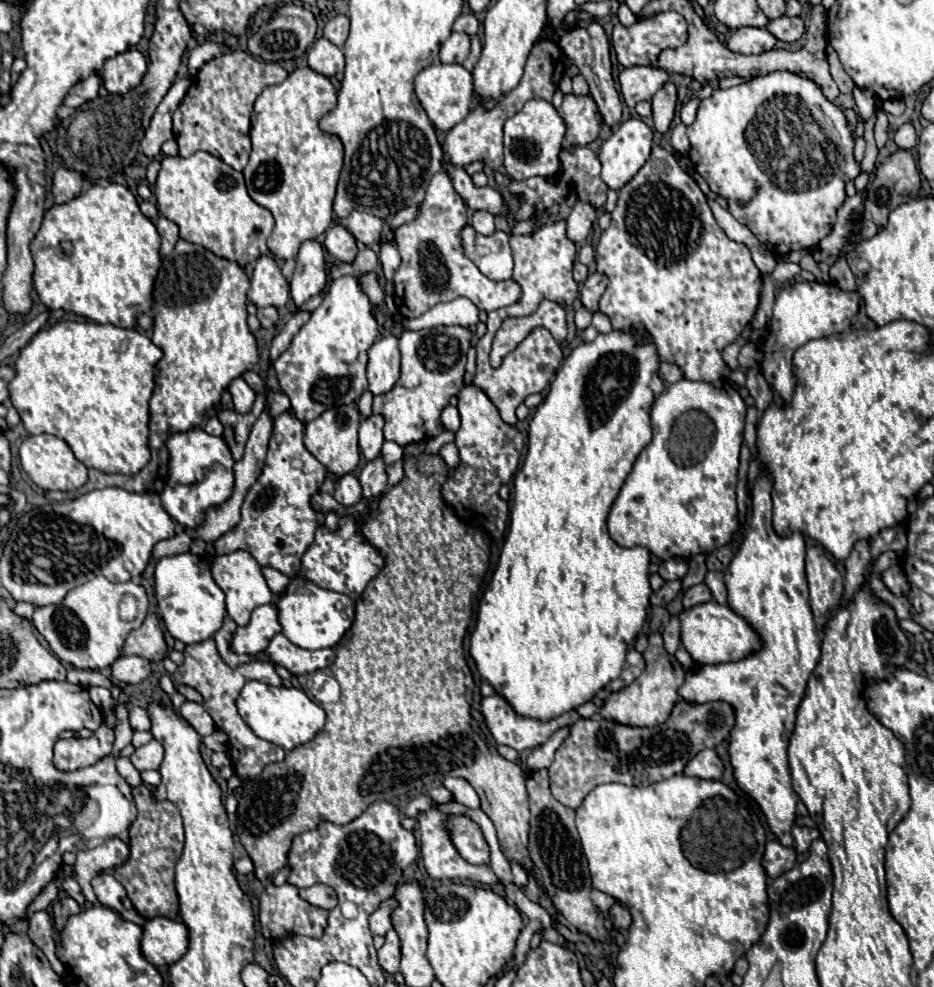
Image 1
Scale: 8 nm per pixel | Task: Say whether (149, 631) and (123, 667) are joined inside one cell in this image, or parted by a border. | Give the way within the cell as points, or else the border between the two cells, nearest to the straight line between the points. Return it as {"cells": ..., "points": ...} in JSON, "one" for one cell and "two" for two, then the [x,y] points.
{"cells":"two","points":[[123,655],[141,656],[142,658],[147,658],[153,665]]}

